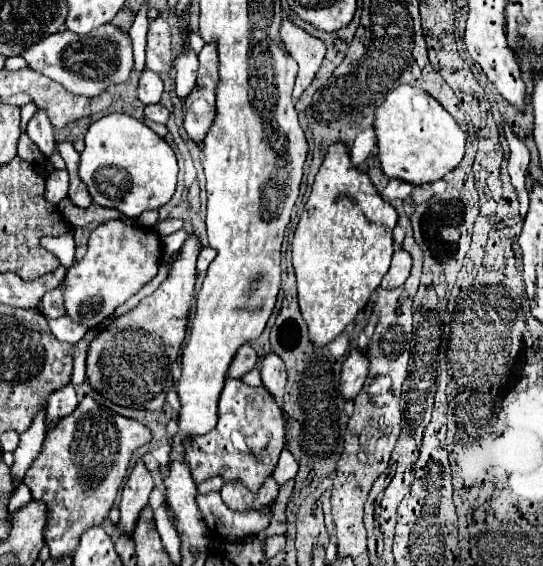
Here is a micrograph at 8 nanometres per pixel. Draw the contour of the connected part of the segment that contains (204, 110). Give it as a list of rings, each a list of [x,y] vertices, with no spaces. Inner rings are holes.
[[[206,43],[198,55],[200,69],[198,81],[192,93],[184,101],[184,129],[188,137],[202,147],[204,137],[208,135],[214,119],[216,119],[216,87],[220,81],[218,75],[218,55],[216,43]]]

